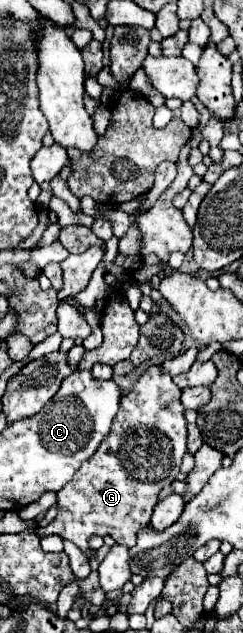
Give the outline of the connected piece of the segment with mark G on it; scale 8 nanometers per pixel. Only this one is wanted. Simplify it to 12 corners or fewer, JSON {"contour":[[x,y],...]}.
{"contour":[[161,363],[37,531],[135,545],[187,451]]}

